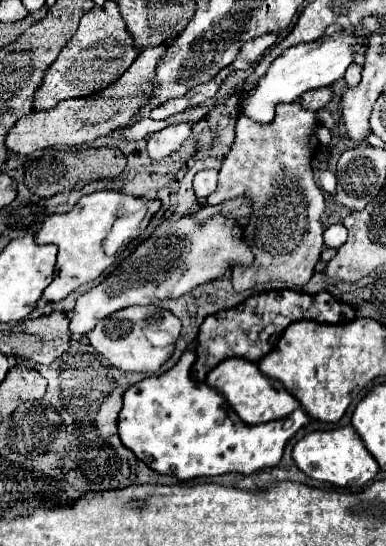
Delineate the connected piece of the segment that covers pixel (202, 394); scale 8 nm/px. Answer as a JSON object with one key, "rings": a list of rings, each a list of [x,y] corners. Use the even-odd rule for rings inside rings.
{"rings":[[[186,351],[170,371],[158,377],[142,379],[124,393],[124,405],[118,415],[118,435],[122,439],[122,445],[128,447],[142,463],[150,465],[156,473],[172,475],[182,481],[226,473],[252,475],[260,469],[276,467],[282,459],[286,441],[292,437],[292,429],[284,429],[282,419],[262,425],[244,425],[232,411],[228,413],[224,409],[224,399],[218,391],[210,389],[206,383],[196,383],[190,379],[194,361],[196,355],[192,351]]]}

